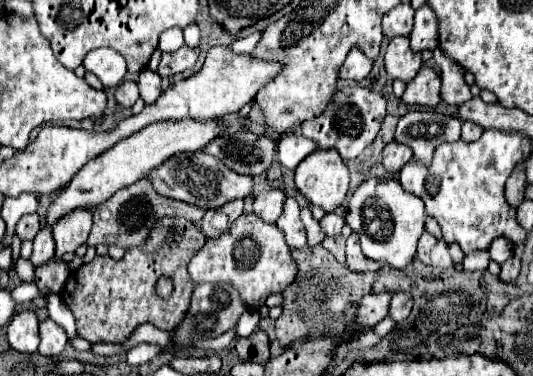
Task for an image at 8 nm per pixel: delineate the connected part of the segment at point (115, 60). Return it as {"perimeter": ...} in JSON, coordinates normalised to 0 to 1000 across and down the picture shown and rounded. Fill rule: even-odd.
{"perimeter":[[[180,128],[158,154],[158,181],[188,207],[195,234],[218,234],[236,207],[236,165],[210,128]]]}

